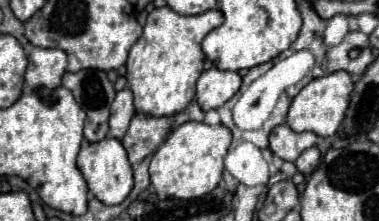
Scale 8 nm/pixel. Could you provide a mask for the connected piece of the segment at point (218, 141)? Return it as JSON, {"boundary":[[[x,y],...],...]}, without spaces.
{"boundary":[[[188,121],[168,135],[150,161],[150,181],[160,199],[198,199],[210,193],[222,179],[224,157],[228,153],[232,133],[224,125],[206,125]]]}

